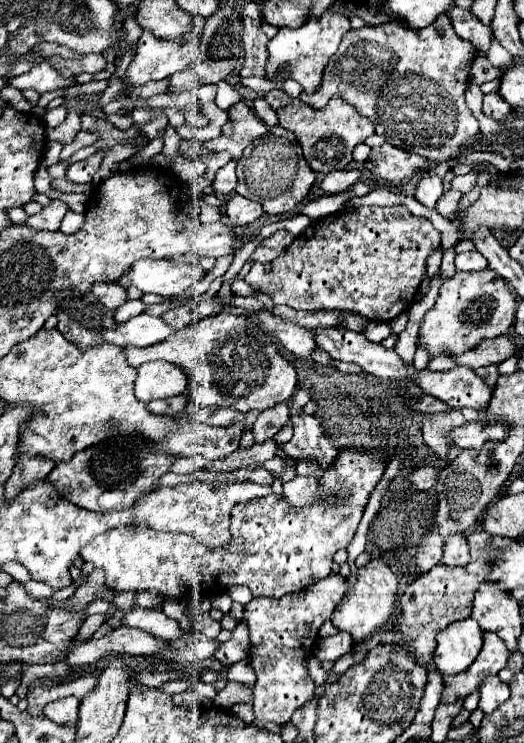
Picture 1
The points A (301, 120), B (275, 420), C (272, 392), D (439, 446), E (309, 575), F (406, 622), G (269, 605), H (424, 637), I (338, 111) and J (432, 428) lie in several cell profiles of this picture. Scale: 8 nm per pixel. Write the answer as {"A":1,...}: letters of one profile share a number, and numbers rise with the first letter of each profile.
{"A":1,"B":2,"C":3,"D":4,"E":5,"F":6,"G":7,"H":6,"I":1,"J":4}

